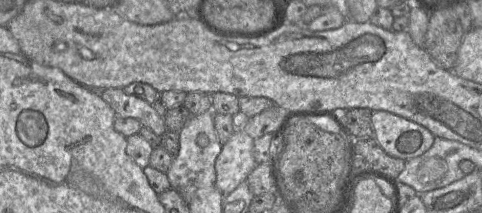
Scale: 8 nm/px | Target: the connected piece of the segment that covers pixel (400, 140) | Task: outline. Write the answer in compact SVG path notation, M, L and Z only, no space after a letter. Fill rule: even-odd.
M372 111L373 138L390 156L409 160L431 148L435 136L422 125L388 111Z

